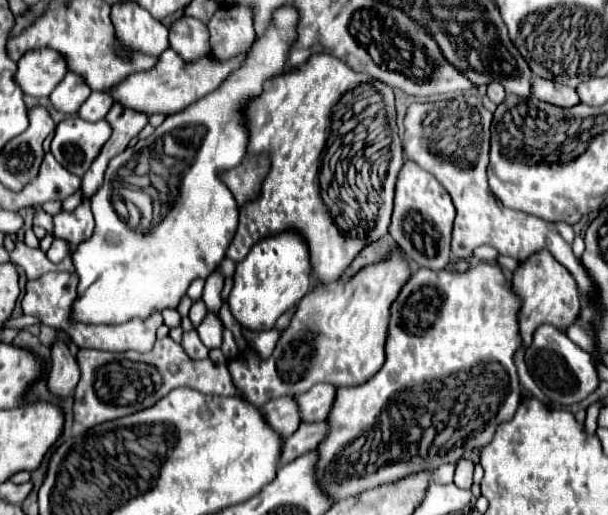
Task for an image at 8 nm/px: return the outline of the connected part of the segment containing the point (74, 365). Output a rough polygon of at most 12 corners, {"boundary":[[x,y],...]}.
{"boundary":[[54,340],[48,386],[54,394],[74,392],[78,362],[66,342]]}

